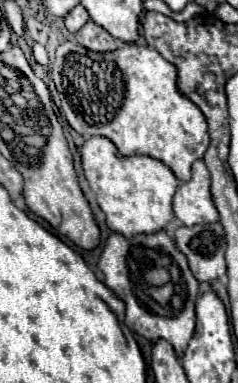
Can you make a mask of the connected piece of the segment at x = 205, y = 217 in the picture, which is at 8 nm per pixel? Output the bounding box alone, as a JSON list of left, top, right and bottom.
[172,160,218,226]

